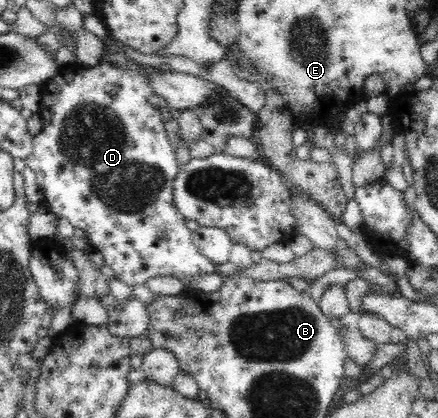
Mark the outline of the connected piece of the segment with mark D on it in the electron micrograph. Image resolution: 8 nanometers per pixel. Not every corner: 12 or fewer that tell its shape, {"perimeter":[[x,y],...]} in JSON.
{"perimeter":[[60,67],[25,157],[128,286],[217,273],[147,77]]}

